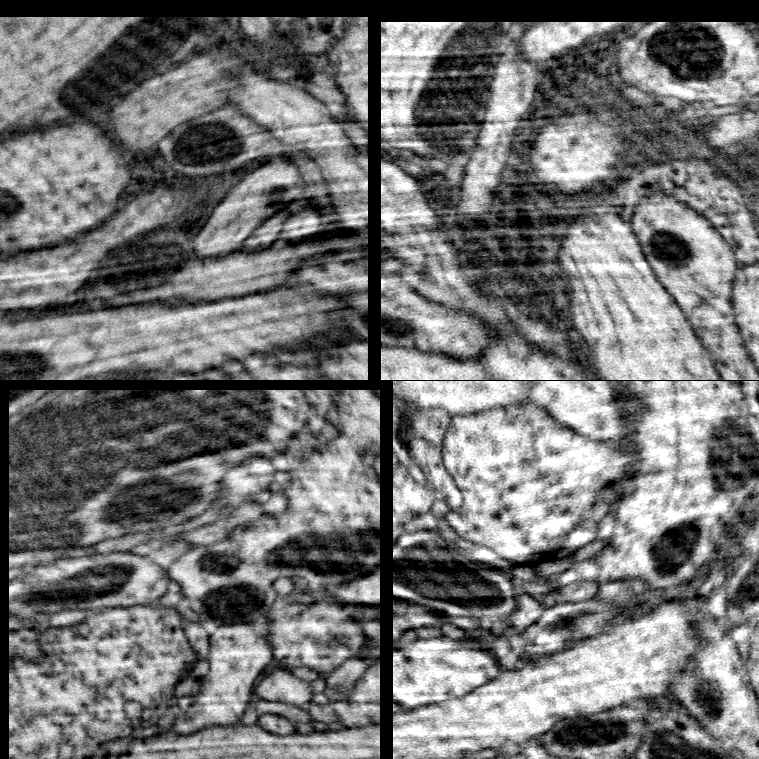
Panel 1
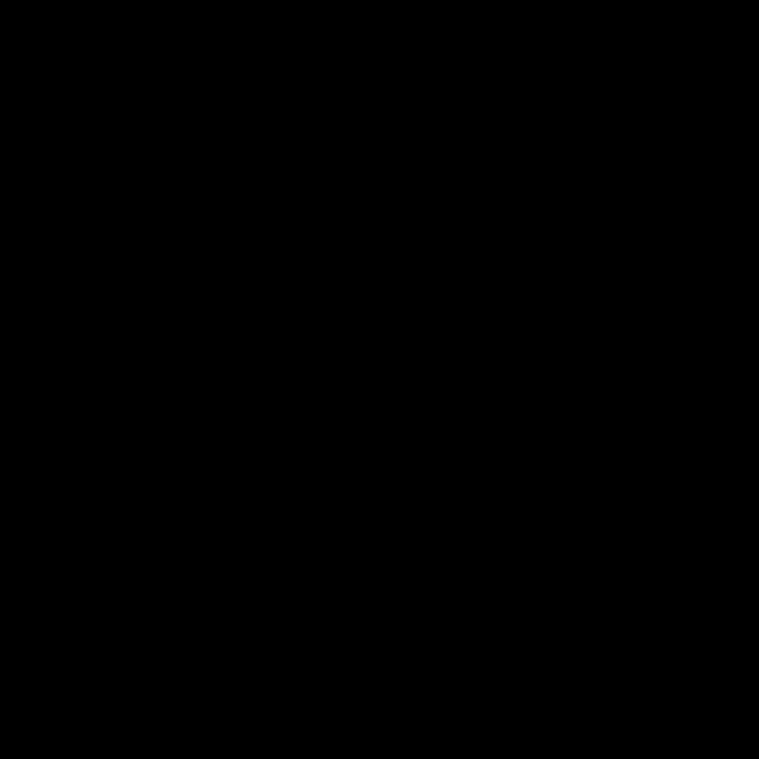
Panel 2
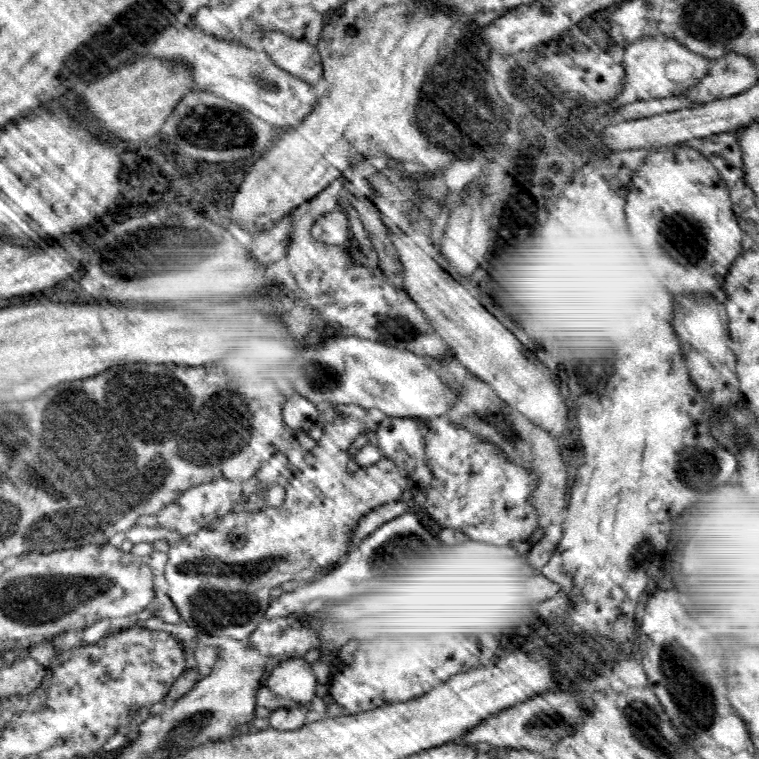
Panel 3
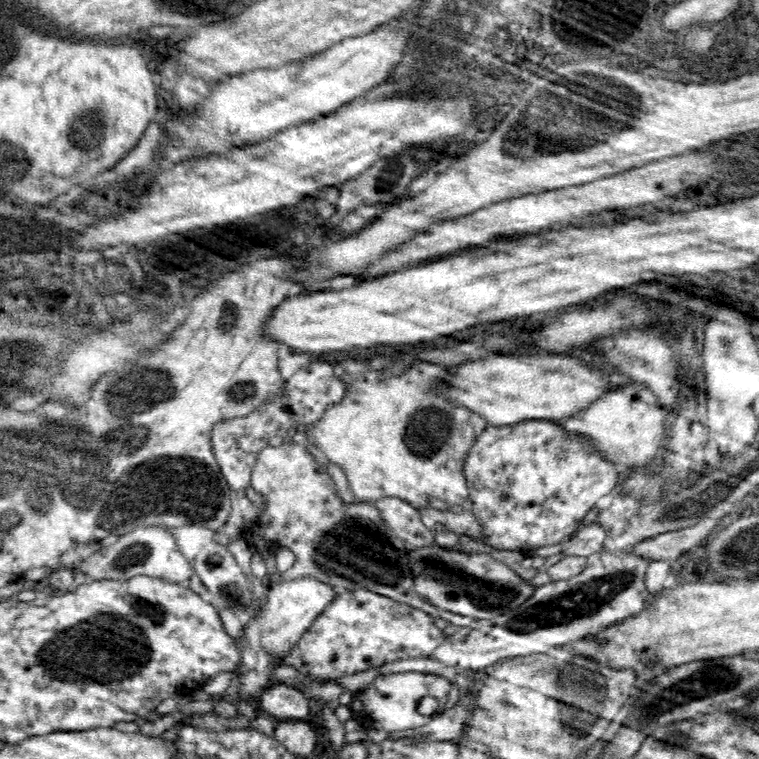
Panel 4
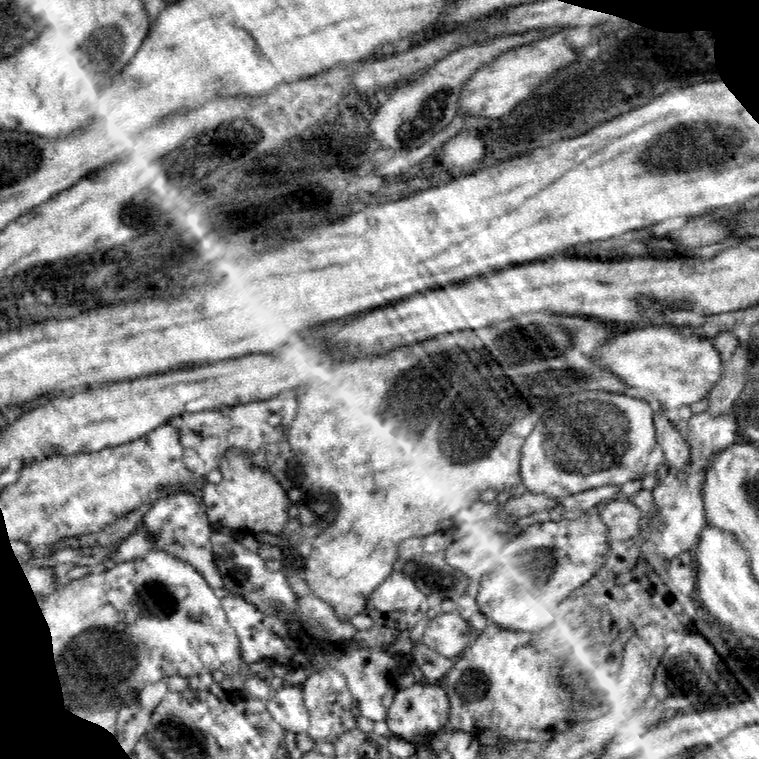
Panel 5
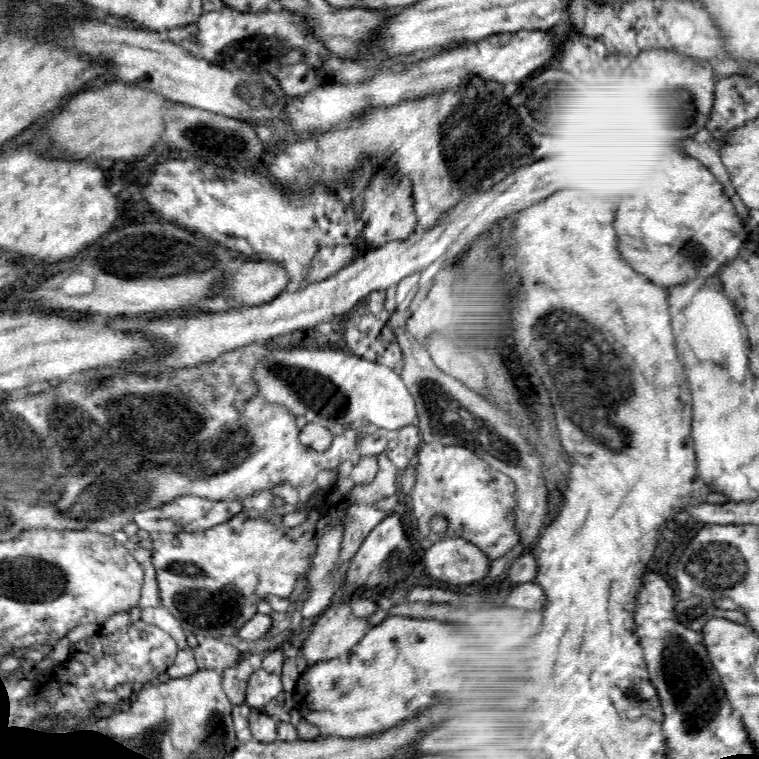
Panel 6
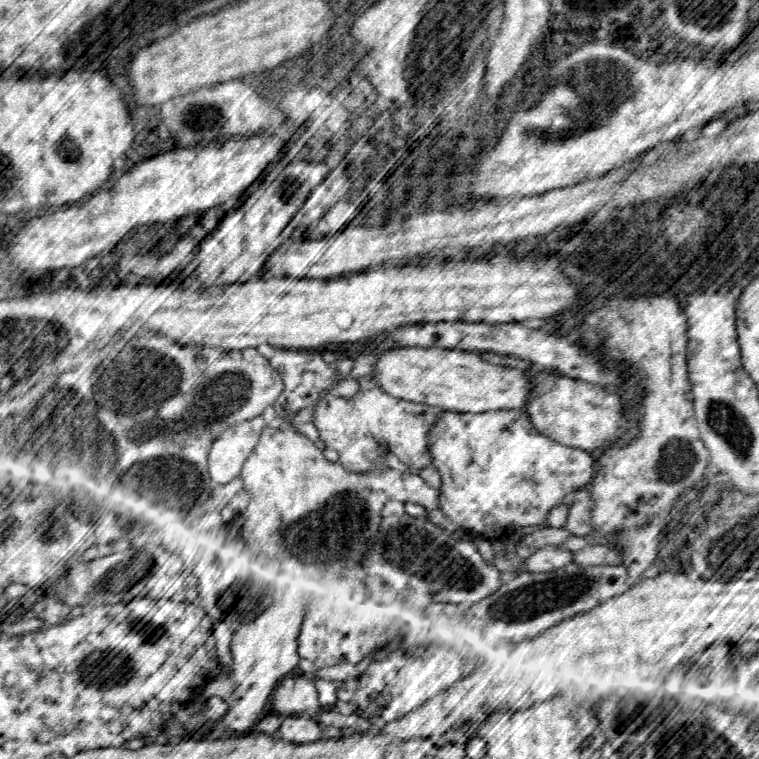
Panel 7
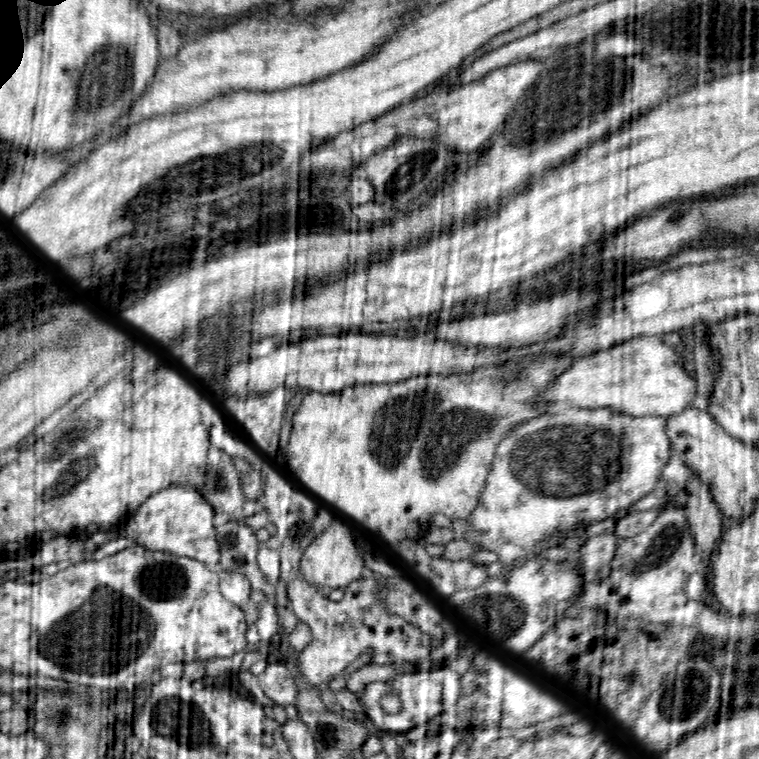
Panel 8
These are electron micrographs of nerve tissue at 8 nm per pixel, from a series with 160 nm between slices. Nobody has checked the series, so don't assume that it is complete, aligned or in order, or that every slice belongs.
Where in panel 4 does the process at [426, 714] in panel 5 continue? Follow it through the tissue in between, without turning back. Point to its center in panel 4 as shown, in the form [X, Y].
[389, 704]

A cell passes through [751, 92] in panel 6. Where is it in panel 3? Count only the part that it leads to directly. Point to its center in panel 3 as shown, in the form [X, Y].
[733, 74]

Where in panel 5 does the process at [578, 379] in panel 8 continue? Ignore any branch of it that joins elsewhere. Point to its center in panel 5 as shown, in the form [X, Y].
[674, 369]

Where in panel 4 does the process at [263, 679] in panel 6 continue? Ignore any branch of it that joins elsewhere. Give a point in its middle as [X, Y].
[289, 702]

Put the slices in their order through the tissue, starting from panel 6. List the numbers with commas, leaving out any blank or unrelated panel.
6, 3, 1, 7, 4, 8, 5

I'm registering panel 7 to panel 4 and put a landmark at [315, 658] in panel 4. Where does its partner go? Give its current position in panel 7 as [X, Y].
[324, 652]

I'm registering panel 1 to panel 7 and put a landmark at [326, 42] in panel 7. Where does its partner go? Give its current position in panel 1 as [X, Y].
[329, 65]

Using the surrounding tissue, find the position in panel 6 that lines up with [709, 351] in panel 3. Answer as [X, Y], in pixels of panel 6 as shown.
[719, 360]

